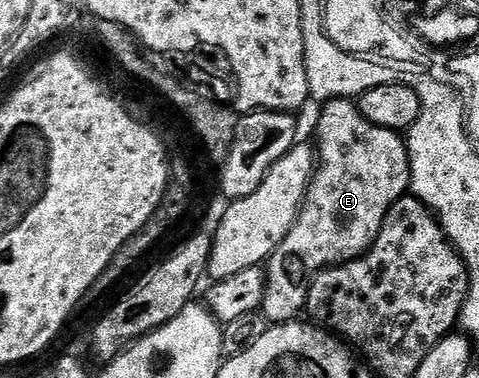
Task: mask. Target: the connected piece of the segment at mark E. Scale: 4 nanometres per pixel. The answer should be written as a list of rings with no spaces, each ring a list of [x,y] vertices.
[[[334,98],[322,110],[318,118],[318,142],[316,141],[316,169],[314,179],[306,190],[306,199],[298,209],[296,220],[284,236],[284,240],[272,252],[265,263],[266,291],[261,313],[271,323],[295,321],[306,309],[306,297],[310,291],[310,280],[319,270],[332,266],[343,266],[354,258],[366,253],[366,249],[376,240],[384,224],[384,216],[410,189],[410,167],[412,154],[402,143],[403,135],[397,130],[373,126],[359,112],[357,105],[346,98]]]

